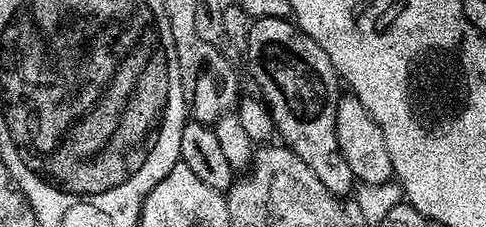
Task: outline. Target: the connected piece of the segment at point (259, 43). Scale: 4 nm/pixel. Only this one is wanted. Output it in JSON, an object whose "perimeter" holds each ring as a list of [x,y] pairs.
{"perimeter":[[[258,17],[249,26],[245,49],[249,53],[249,73],[257,84],[256,92],[269,106],[273,128],[280,140],[293,149],[315,175],[319,175],[327,191],[340,198],[344,198],[345,193],[352,194],[355,178],[335,139],[339,78],[323,47],[319,47],[319,43],[315,43],[315,39],[307,36],[292,20]]]}

